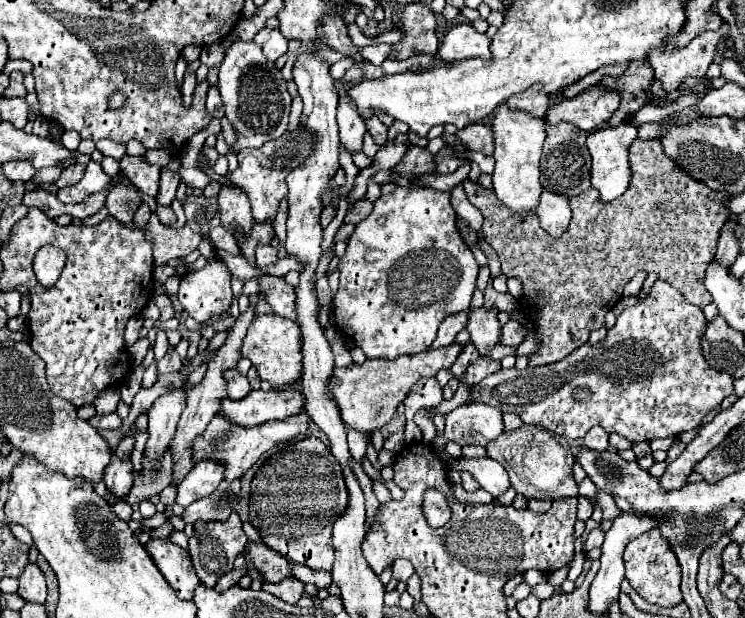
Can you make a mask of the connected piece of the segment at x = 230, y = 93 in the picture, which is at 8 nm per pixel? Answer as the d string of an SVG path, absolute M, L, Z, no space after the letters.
M240 40L228 48L216 86L226 108L226 118L236 130L236 142L230 146L232 152L260 148L264 142L280 138L286 132L292 96L286 90L286 80L282 78L280 70L274 68L274 62L264 58L260 46L254 42Z

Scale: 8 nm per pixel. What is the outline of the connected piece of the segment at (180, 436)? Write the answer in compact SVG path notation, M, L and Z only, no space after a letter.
M250 308L244 316L240 316L234 324L234 328L230 330L228 334L228 340L226 344L216 352L216 358L208 364L208 372L204 376L204 380L186 394L186 408L180 416L180 422L178 422L178 428L176 428L176 434L172 438L172 444L170 444L170 450L172 450L172 458L176 458L176 474L172 474L172 482L170 486L178 486L180 484L180 478L184 478L184 474L188 474L188 470L192 470L194 462L192 462L192 442L206 430L208 422L216 416L216 412L220 410L220 400L222 398L228 398L226 396L226 388L224 388L224 378L222 378L222 372L226 368L234 368L236 362L240 360L240 346L242 346L242 340L246 336L246 330L252 322L252 316L254 316L254 310Z

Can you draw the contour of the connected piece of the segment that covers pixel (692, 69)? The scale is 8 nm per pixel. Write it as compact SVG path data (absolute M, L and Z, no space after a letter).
M724 24L718 32L700 34L682 50L652 50L652 54L648 54L648 62L652 64L656 78L662 80L664 90L668 94L676 92L686 76L696 76L704 80L706 70L714 60L716 44L726 32L728 24Z

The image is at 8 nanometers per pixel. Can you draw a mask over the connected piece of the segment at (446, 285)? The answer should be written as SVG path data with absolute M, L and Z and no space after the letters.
M398 186L394 192L380 196L370 216L356 224L338 270L340 286L334 296L336 324L354 338L354 344L366 358L398 358L400 354L424 352L436 338L440 322L470 306L480 266L456 228L456 212L450 206L448 192Z

